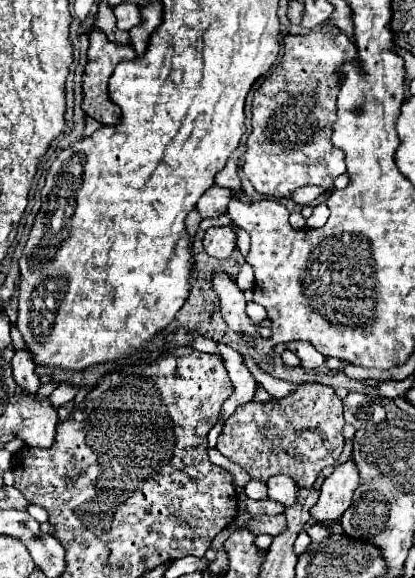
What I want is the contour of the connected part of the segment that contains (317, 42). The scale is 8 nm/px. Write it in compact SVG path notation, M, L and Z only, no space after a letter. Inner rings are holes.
M312 29L304 35L284 37L284 55L276 69L256 89L252 101L252 133L246 141L248 149L242 171L258 193L276 199L288 199L294 189L304 185L332 187L334 179L346 173L344 153L332 145L330 133L336 121L336 97L342 85L342 65L356 59L354 43L342 33Z

